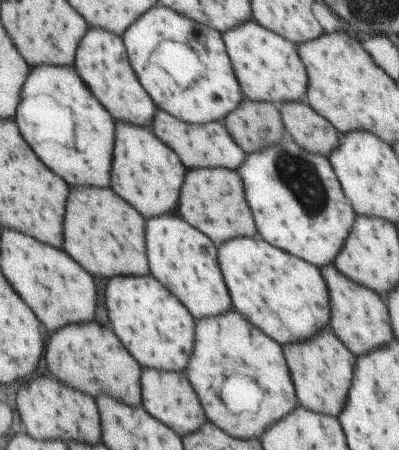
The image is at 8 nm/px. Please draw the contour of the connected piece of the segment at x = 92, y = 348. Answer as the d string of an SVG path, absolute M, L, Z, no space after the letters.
M69 325L51 335L49 355L45 355L47 368L63 383L71 383L89 395L109 393L115 399L137 405L143 403L143 368L137 363L132 352L125 349L119 337L101 325Z

